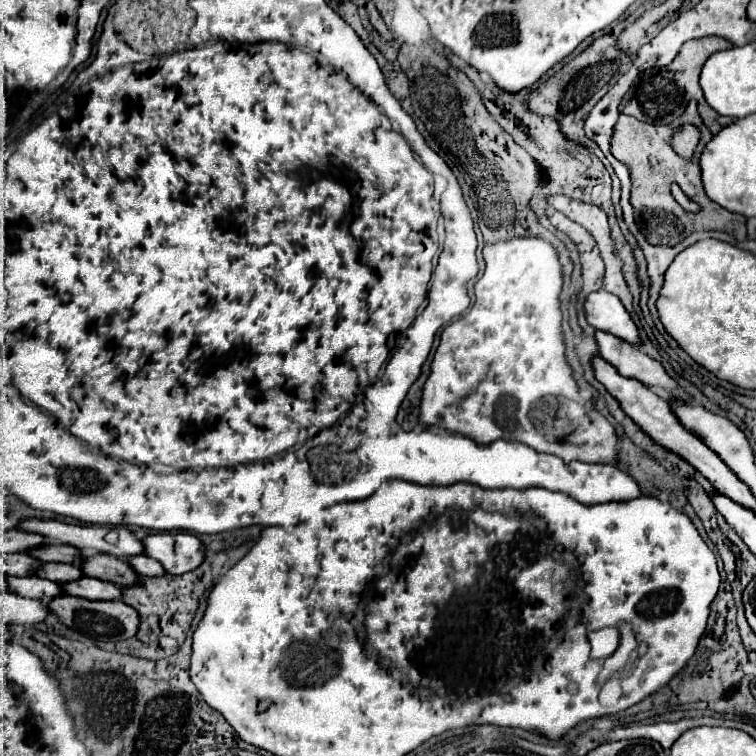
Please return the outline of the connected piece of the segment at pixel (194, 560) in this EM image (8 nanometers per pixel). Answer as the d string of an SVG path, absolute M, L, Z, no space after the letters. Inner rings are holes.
M155 533L143 539L147 557L157 559L169 575L183 575L197 569L203 559L203 543L189 533Z

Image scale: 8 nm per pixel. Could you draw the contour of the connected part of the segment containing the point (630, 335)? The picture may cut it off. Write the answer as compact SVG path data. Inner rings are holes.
M597 291L591 293L585 301L585 313L587 321L599 329L607 331L611 335L617 335L619 339L631 343L631 345L641 345L641 337L637 331L637 325L631 321L627 309L619 301L619 297L607 293L607 291Z

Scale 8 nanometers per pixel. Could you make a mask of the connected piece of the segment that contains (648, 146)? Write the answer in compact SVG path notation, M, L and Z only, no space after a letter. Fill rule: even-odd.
M689 111L689 117L685 115L679 123L693 123L703 131L699 149L695 153L693 161L681 159L673 149L671 149L671 135L675 131L675 125L651 125L643 123L635 117L621 115L617 125L615 125L615 135L611 141L611 153L629 165L631 169L631 203L635 207L635 219L639 229L645 233L649 243L655 245L679 245L687 235L695 231L725 231L733 235L739 241L747 239L747 217L731 213L711 201L703 189L701 181L701 169L699 169L699 155L701 147L711 139L709 129L703 125L701 117L697 111ZM671 183L679 183L683 193L697 201L701 205L699 213L687 213L683 207L677 207L677 201L671 195Z

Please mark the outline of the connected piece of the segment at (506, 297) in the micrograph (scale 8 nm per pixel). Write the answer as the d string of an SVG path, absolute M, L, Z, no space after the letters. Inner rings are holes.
M515 237L491 245L487 243L483 247L483 257L487 267L483 277L475 283L475 305L463 319L453 321L441 333L439 347L431 361L431 373L423 387L419 421L429 427L471 437L479 445L489 445L495 439L509 439L529 445L539 453L557 455L565 461L577 459L585 463L615 465L619 461L619 437L615 427L589 401L585 403L581 399L573 369L565 357L559 299L563 291L563 267L557 249L541 237ZM571 405L583 407L585 423L575 423L577 415L573 417L569 413Z

